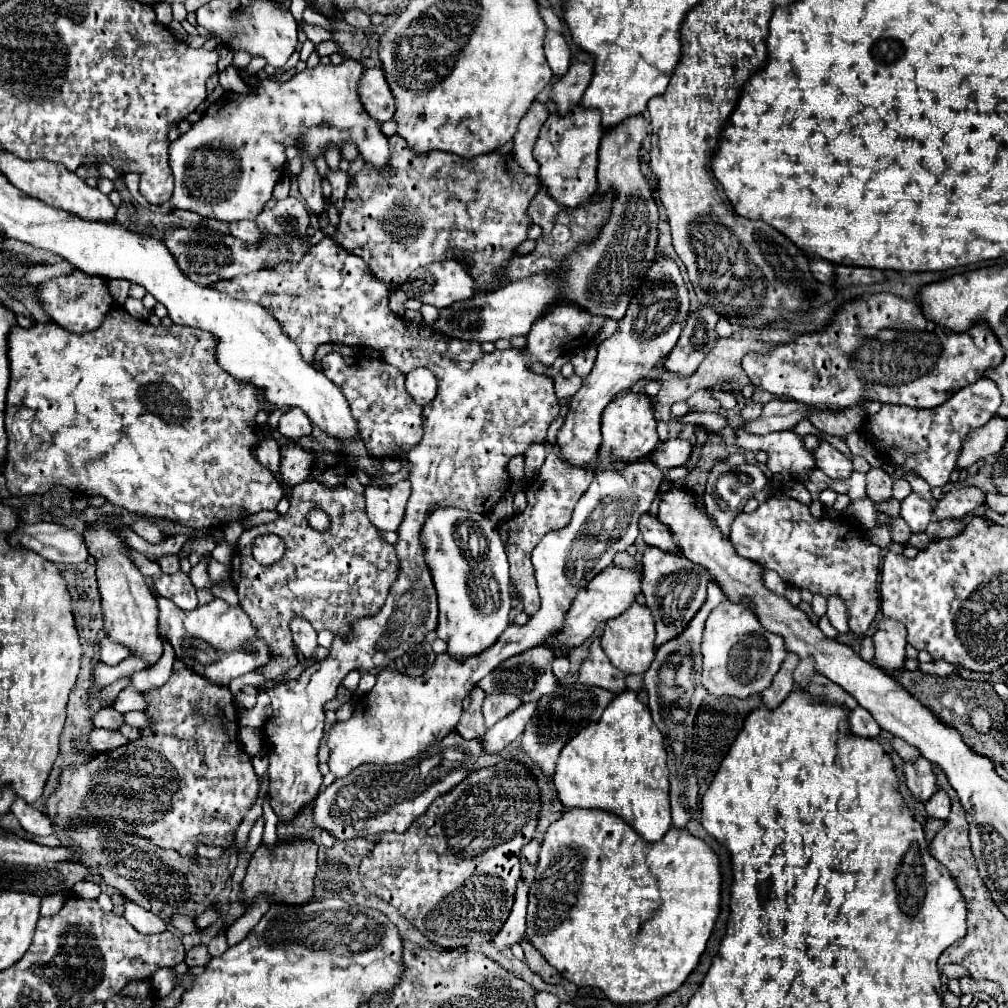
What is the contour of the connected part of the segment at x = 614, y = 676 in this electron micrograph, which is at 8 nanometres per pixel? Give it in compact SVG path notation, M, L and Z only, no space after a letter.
M596 639L590 647L590 657L580 665L580 679L582 685L596 685L602 689L608 689L612 693L622 693L626 689L624 685L626 673L616 669L606 653L600 649L600 641Z

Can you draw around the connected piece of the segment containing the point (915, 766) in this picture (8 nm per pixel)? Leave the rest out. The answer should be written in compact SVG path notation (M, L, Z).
M918 757L916 761L904 761L904 777L908 791L922 803L926 803L940 789L932 763L924 757Z

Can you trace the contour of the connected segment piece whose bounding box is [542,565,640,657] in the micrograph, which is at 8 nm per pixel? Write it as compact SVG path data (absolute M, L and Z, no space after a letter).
M610 565L610 569L606 569L606 573L600 573L598 577L594 577L594 581L590 581L590 585L586 585L586 589L582 589L578 593L578 597L574 599L572 607L568 609L564 623L560 629L556 629L556 633L548 639L542 641L542 645L550 647L556 657L560 655L570 655L570 651L578 645L582 645L586 639L590 639L594 635L594 631L608 619L624 613L630 603L636 599L636 595L640 593L638 589L638 573L640 567L636 569L620 569L616 565Z

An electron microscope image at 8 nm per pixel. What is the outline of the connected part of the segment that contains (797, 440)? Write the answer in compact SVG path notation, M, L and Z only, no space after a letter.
M739 428L735 431L735 444L742 450L768 453L766 467L770 473L806 473L816 469L814 455L804 447L802 437L793 430L752 435Z

